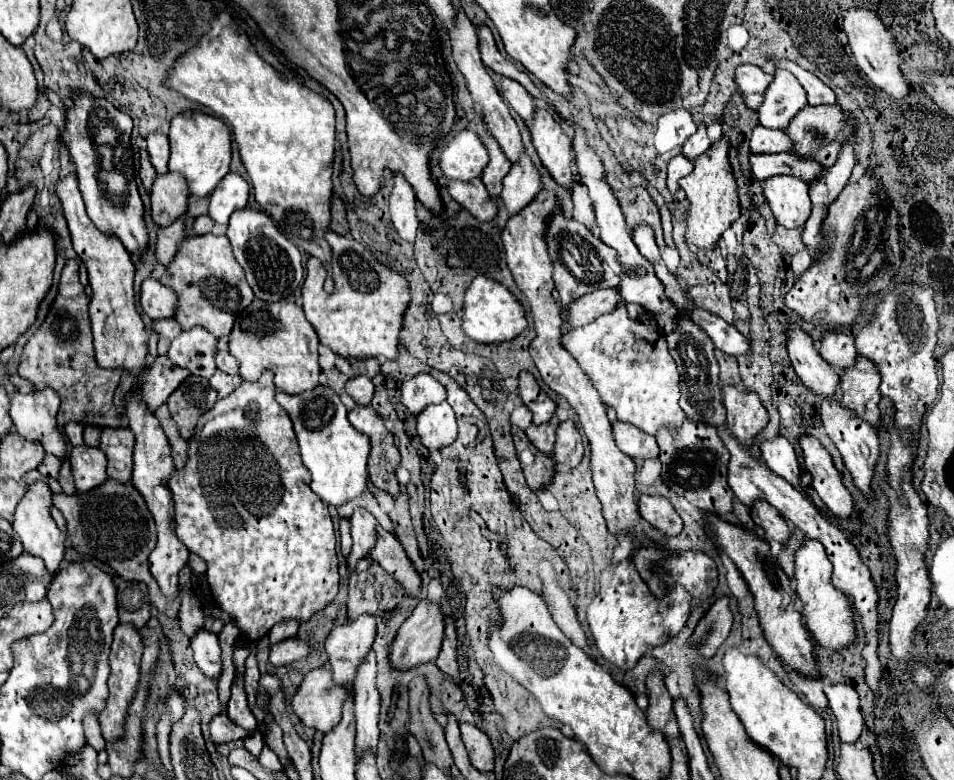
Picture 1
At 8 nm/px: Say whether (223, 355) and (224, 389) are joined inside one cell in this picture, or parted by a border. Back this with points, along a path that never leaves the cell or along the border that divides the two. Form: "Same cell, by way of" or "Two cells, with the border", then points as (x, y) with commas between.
Two cells, with the border (217, 369), (220, 369), (221, 371), (223, 371), (223, 373), (226, 373), (227, 375), (230, 375), (231, 377), (234, 377), (238, 380)

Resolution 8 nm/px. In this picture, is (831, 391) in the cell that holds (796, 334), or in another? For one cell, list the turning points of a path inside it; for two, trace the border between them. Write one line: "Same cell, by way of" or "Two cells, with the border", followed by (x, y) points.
Same cell, by way of (814, 363)

